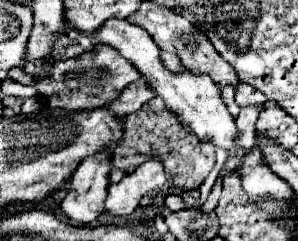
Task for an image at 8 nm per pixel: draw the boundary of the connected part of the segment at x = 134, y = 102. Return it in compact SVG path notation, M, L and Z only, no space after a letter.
M138 79L136 83L128 85L114 101L110 101L106 105L106 109L110 109L114 113L114 117L122 119L134 111L138 111L146 101L150 101L152 97L156 97L156 93L152 93L146 85L144 79Z

